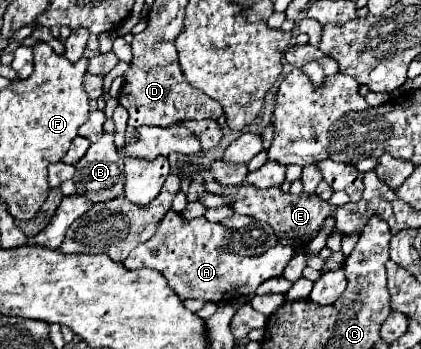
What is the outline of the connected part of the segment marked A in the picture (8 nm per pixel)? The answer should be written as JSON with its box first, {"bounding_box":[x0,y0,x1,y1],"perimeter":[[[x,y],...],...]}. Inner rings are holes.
{"bounding_box":[123,209,297,303],"perimeter":[[[171,209],[165,215],[163,223],[159,223],[157,235],[153,235],[147,243],[135,247],[127,255],[123,265],[127,269],[149,267],[159,271],[169,281],[169,287],[177,295],[181,295],[181,299],[193,297],[193,299],[223,303],[223,299],[231,301],[243,295],[251,295],[263,281],[279,277],[287,267],[287,263],[297,253],[293,247],[280,243],[257,256],[233,255],[219,251],[219,247],[225,245],[234,232],[234,229],[223,227],[220,223],[209,223],[205,217],[185,221],[179,213]]]}

